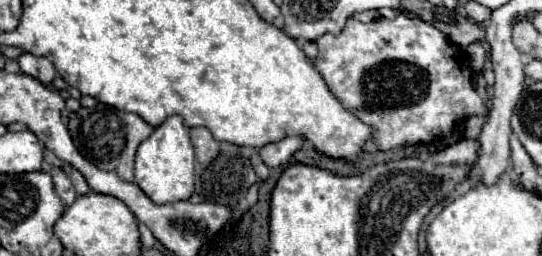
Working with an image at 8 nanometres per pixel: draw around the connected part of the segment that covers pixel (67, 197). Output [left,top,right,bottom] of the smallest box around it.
[50,167,78,207]

